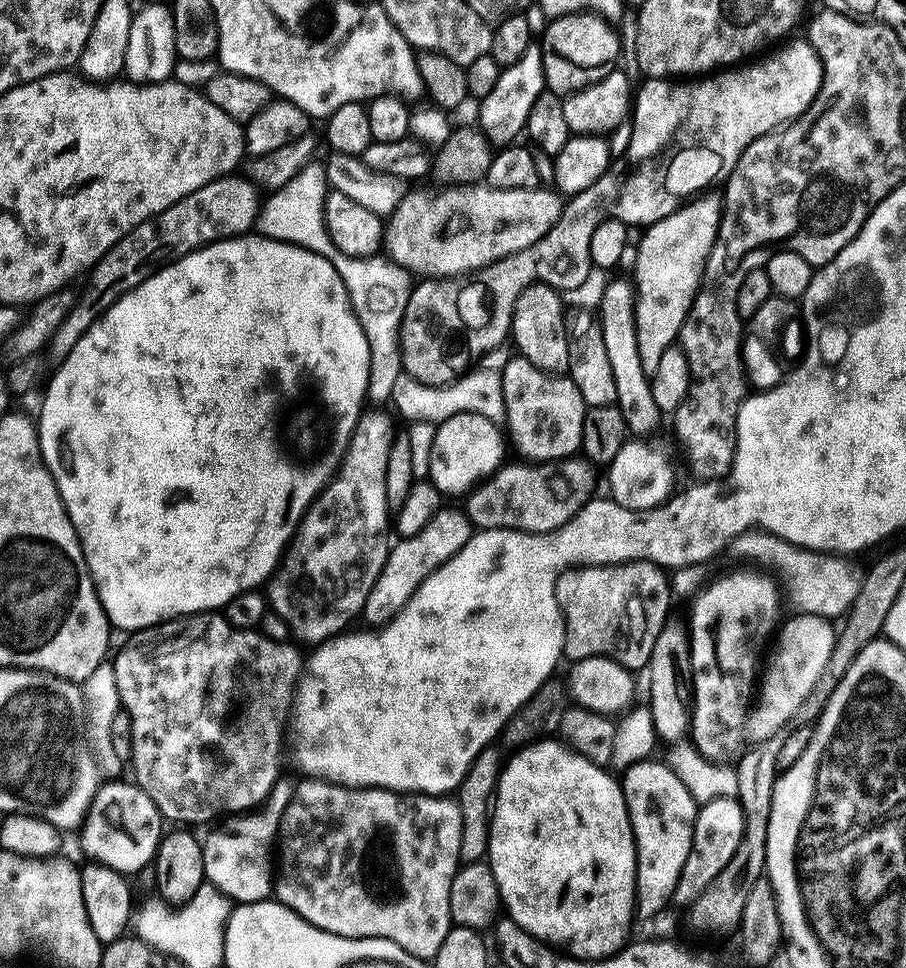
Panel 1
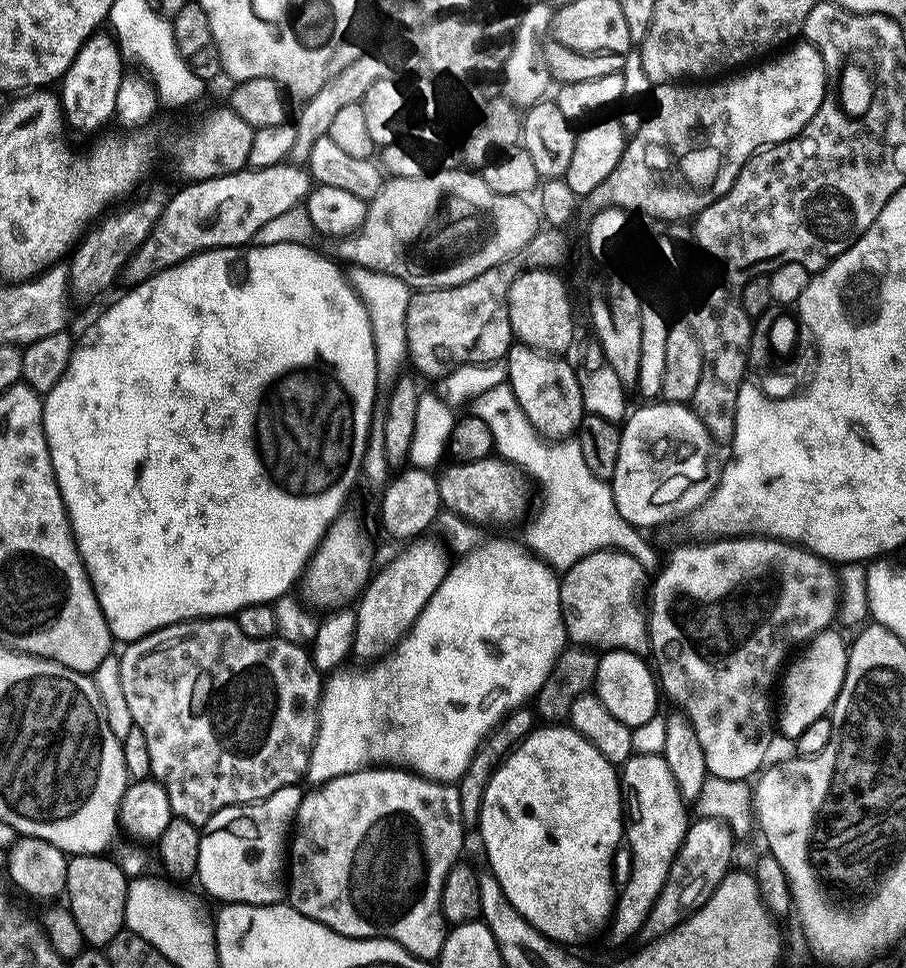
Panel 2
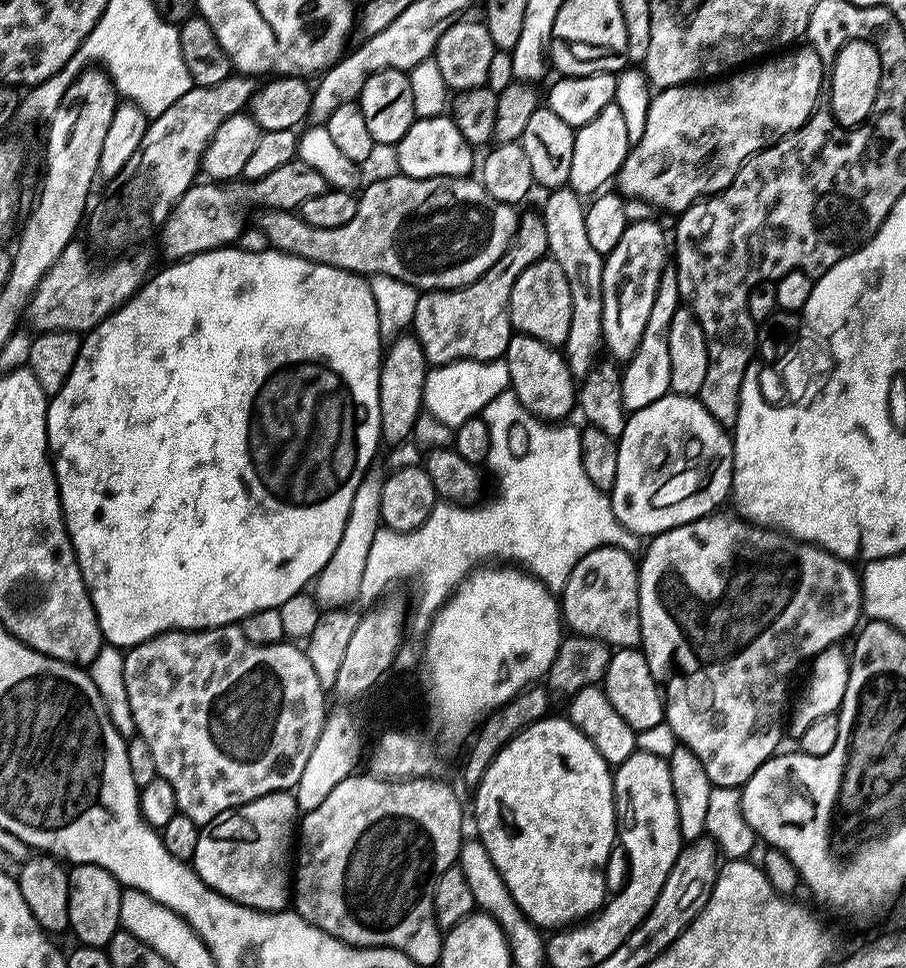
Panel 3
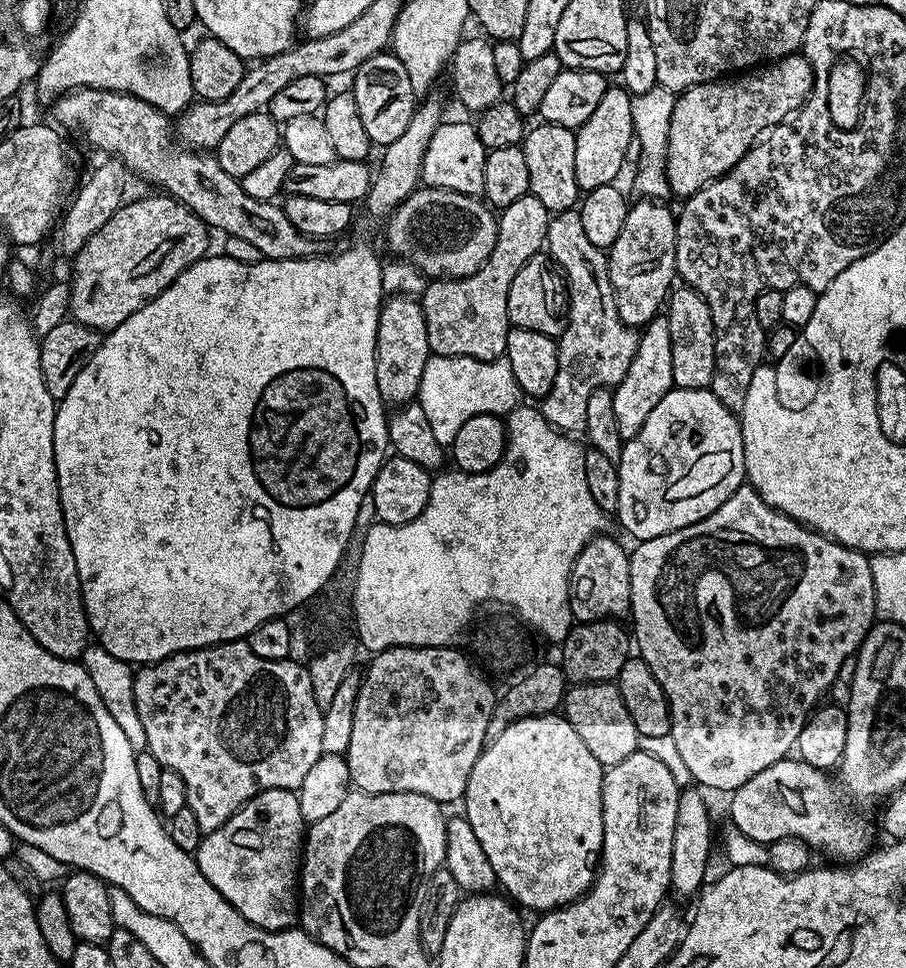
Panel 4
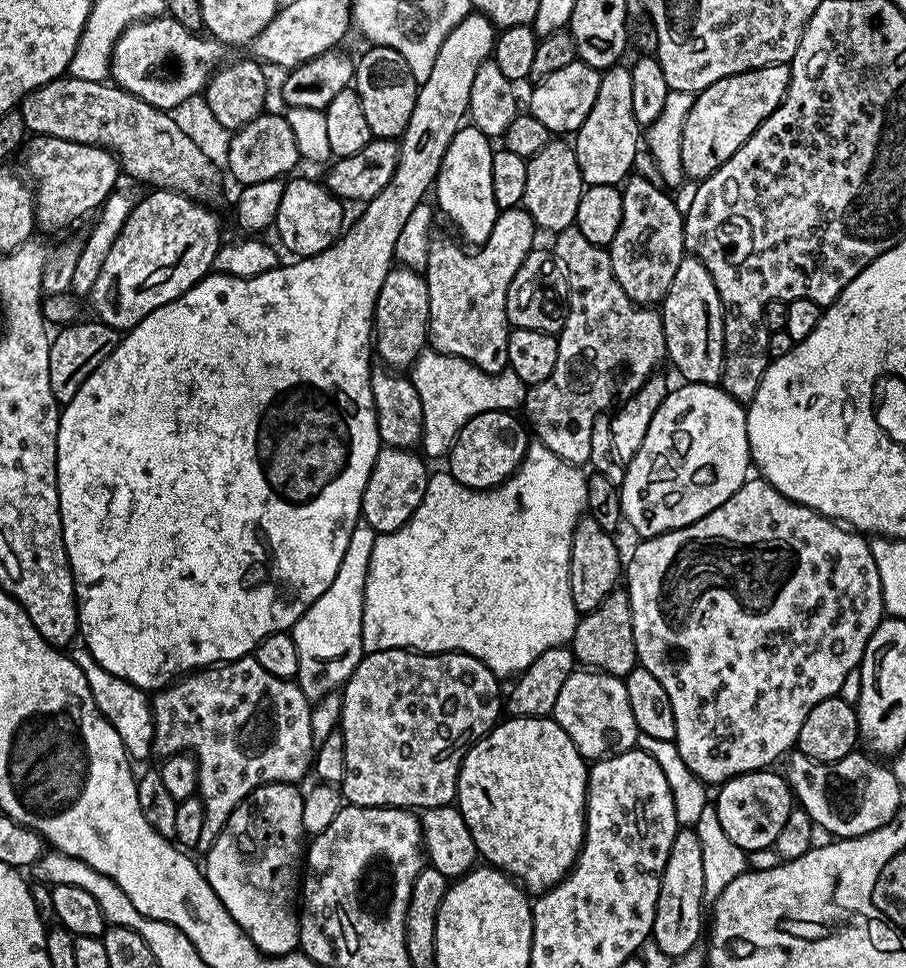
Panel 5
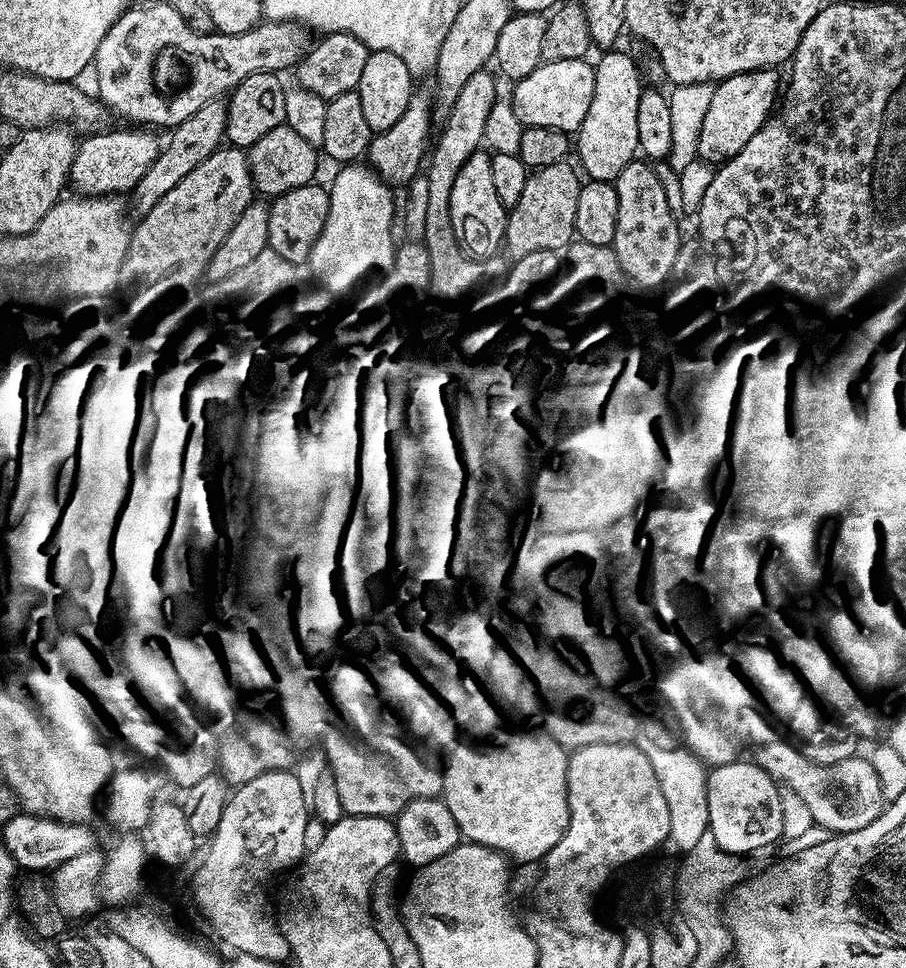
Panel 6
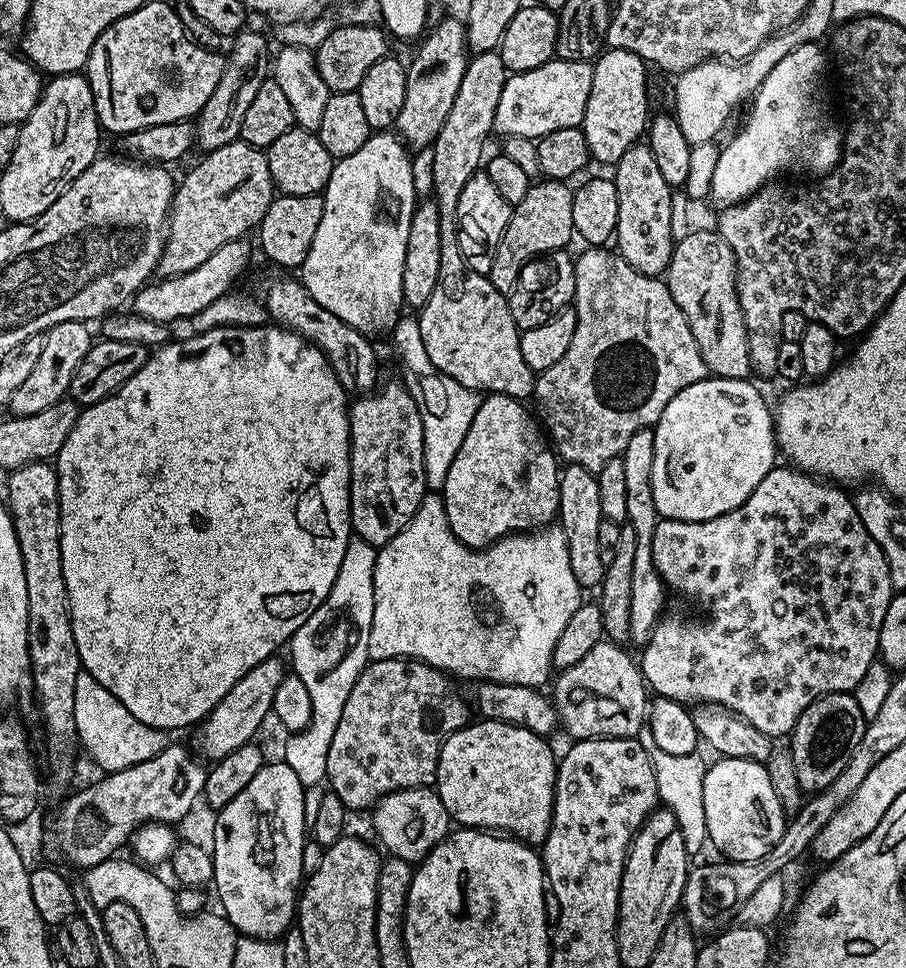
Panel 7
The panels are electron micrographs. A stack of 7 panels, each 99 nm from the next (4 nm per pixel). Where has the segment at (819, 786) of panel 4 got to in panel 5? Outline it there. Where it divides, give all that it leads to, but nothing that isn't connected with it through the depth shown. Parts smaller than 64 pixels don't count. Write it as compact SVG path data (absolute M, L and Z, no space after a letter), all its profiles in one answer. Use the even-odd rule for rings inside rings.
M761 770L747 772L727 780L719 785L714 803L718 810L718 820L722 822L722 830L734 841L743 852L750 853L754 850L773 847L778 838L778 830L786 823L786 818L794 807L793 792L788 781L776 770Z

